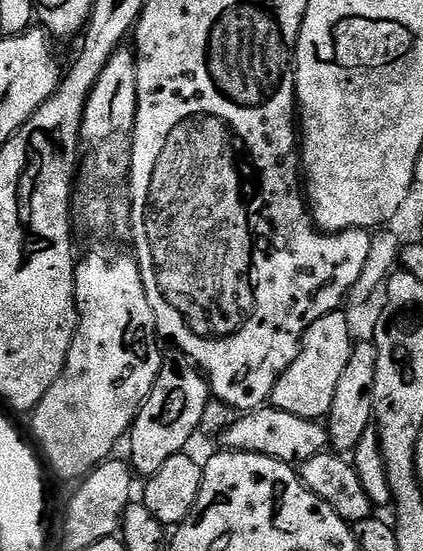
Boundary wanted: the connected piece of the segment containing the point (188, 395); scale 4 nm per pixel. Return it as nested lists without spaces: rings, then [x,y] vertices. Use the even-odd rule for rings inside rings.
[[[186,354],[174,355],[168,355],[164,359],[149,398],[131,423],[129,463],[143,478],[157,474],[157,470],[161,470],[169,458],[180,455],[186,449],[183,447],[197,436],[201,414],[205,414],[205,406],[212,399],[211,386],[207,383],[206,376],[191,363],[191,357]]]

